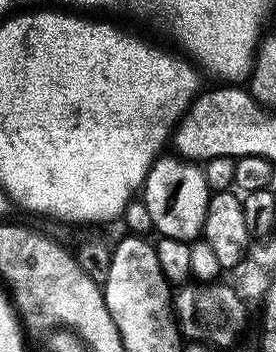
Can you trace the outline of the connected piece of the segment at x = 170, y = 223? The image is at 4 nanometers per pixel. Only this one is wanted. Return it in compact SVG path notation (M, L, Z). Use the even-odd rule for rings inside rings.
M161 155L156 158L144 180L142 199L146 203L146 211L150 211L153 230L159 236L191 243L204 232L210 190L199 164L186 161L179 155L171 156Z

